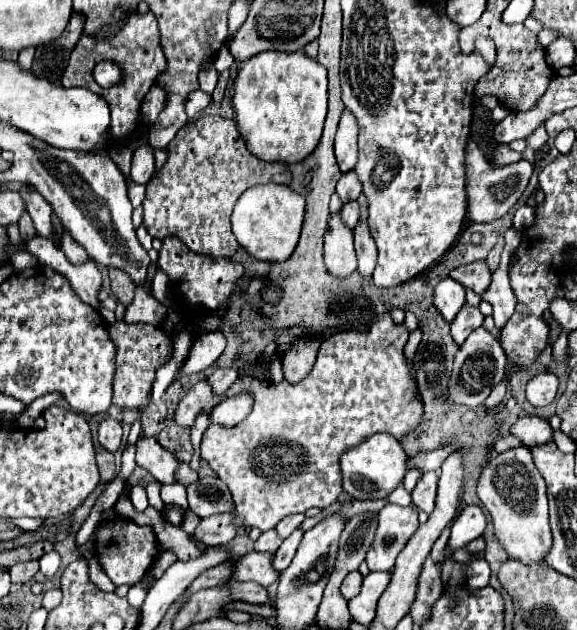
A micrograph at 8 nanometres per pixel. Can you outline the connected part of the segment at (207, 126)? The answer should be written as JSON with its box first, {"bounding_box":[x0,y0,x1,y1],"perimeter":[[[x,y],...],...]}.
{"bounding_box":[143,117,291,259],"perimeter":[[[201,117],[187,123],[169,145],[169,159],[147,183],[143,199],[147,233],[153,239],[179,237],[191,251],[213,259],[231,259],[239,245],[231,233],[231,211],[241,193],[261,183],[291,183],[291,171],[281,163],[265,163],[245,149],[233,119]]]}

